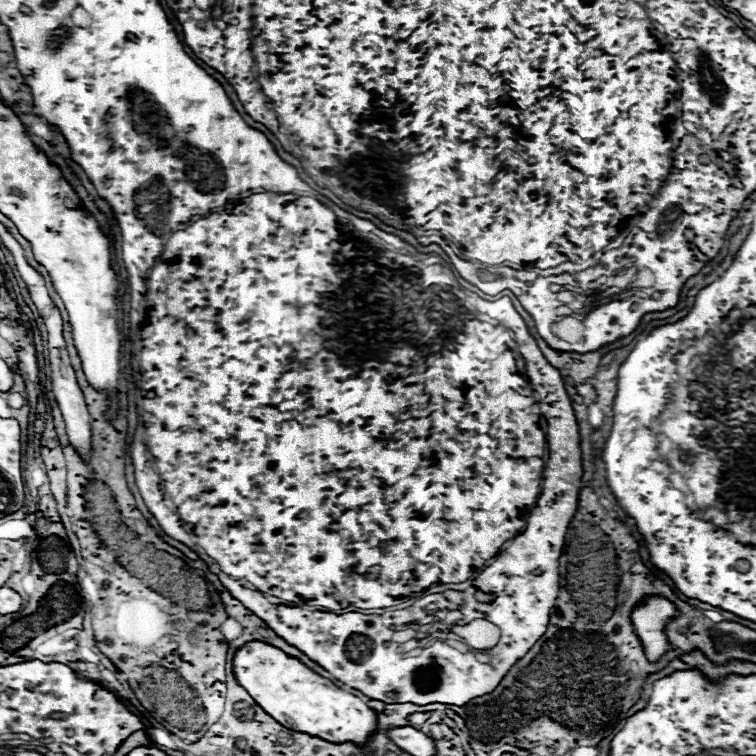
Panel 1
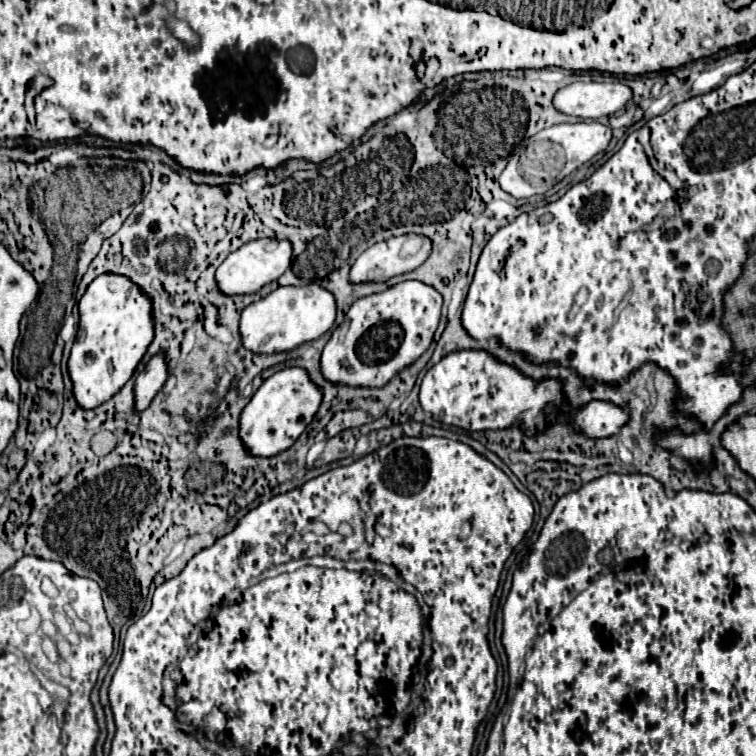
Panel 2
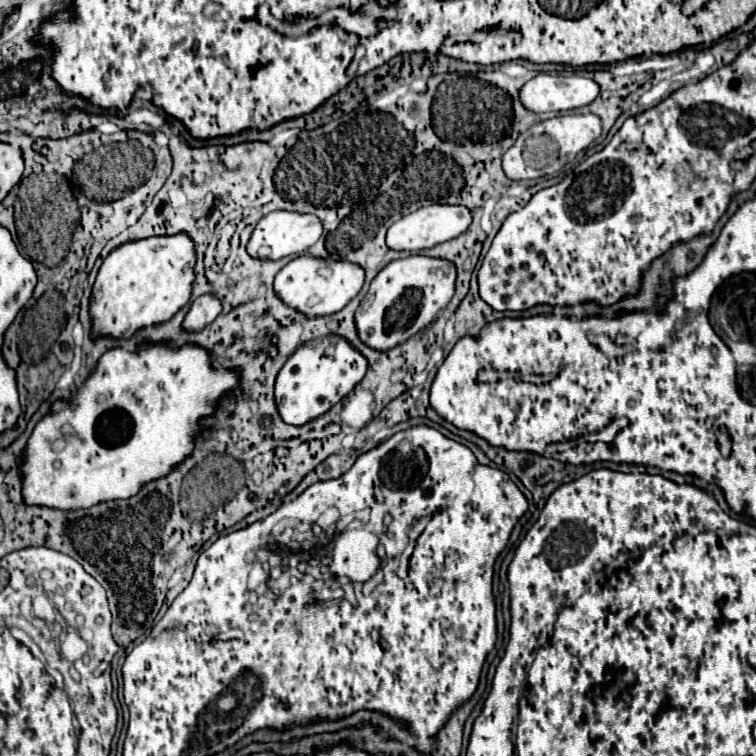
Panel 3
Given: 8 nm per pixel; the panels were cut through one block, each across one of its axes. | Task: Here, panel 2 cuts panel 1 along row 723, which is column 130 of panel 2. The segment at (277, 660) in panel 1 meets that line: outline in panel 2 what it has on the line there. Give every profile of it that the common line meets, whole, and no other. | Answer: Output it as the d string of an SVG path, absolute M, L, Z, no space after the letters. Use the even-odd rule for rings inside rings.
M100 274L80 300L80 326L68 360L74 396L80 408L96 408L112 398L134 374L154 340L152 298L138 284L120 274Z

